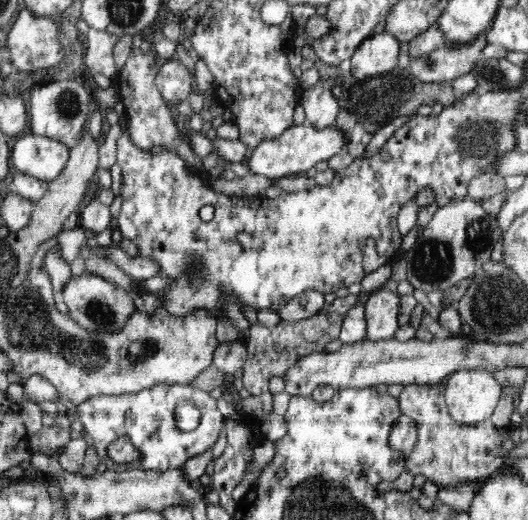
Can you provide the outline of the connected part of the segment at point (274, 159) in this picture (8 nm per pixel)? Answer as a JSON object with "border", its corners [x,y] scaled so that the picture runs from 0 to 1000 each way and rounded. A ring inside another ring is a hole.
{"border":[[[581,238],[553,240],[523,267],[498,271],[475,287],[462,315],[481,337],[496,337],[508,344],[557,338],[568,329],[583,329],[602,310],[617,310],[644,290],[655,288],[657,277],[636,238],[608,248]]]}

